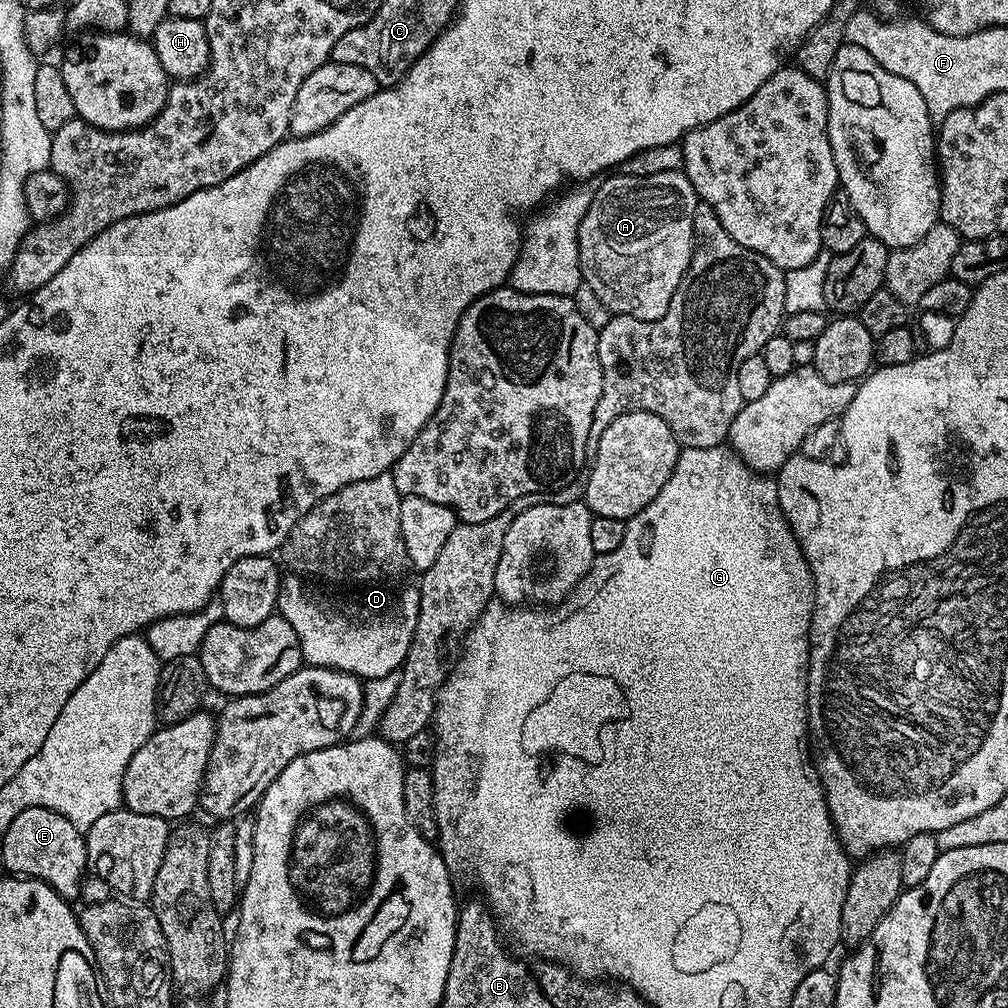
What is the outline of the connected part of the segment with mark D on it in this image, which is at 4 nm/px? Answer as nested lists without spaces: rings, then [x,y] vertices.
[[[387,471],[327,496],[297,522],[296,530],[289,536],[286,545],[286,562],[306,582],[306,586],[301,585],[298,590],[302,594],[304,608],[312,608],[312,612],[316,612],[316,617],[324,620],[324,624],[332,624],[332,628],[340,628],[340,632],[346,634],[400,624],[400,620],[404,620],[404,604],[408,604],[408,596],[420,596],[419,587],[408,584],[412,570],[401,533],[402,500],[391,471]]]

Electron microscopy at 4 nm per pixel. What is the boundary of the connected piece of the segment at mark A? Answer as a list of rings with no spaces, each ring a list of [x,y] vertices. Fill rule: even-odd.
[[[648,182],[625,196],[612,196],[597,204],[588,204],[576,230],[580,244],[580,275],[583,283],[598,294],[602,306],[615,315],[633,316],[634,319],[659,322],[667,314],[671,300],[678,296],[692,266],[694,241],[697,239],[694,218],[698,197],[689,182],[669,184]]]

